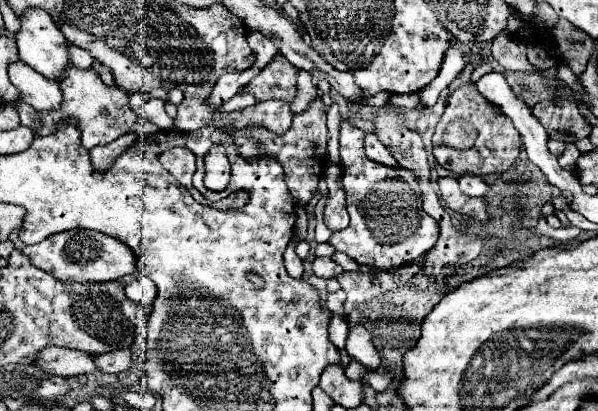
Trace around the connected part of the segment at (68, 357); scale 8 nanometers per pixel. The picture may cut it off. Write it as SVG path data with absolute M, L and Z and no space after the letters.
M47 347L47 351L43 349L37 355L35 365L39 365L41 369L45 369L49 373L63 375L63 377L99 371L95 365L95 355L83 353L83 351L69 351L69 349L61 349L61 347Z

